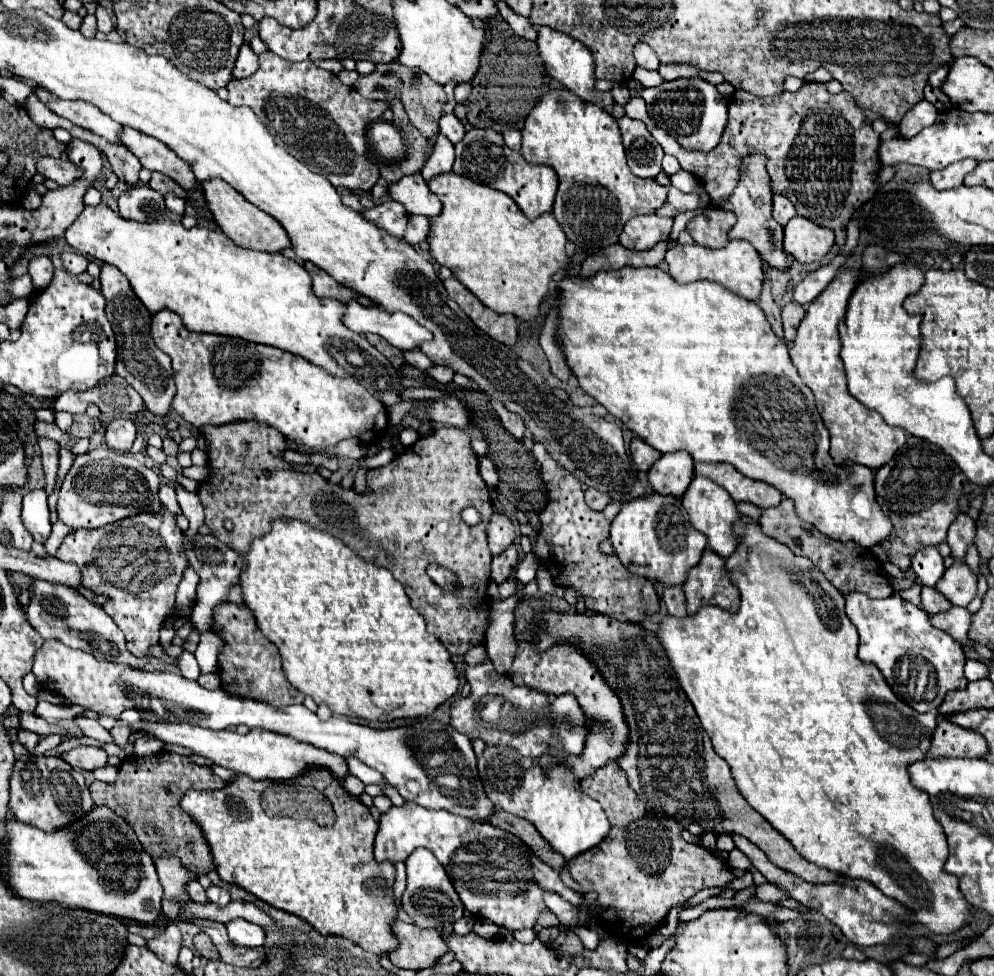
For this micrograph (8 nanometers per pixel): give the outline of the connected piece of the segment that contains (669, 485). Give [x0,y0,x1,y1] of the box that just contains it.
[649,450,693,498]

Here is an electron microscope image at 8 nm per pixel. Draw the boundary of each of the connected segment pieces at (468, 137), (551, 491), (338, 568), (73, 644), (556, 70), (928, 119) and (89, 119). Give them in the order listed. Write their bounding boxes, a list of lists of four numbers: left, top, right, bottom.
[[453,128,557,218],[533,442,659,622],[241,520,459,722],[27,580,147,668],[535,26,615,110],[899,100,937,138],[35,86,121,142]]

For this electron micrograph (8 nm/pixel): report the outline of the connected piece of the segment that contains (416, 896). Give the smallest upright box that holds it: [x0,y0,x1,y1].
[403,848,465,928]

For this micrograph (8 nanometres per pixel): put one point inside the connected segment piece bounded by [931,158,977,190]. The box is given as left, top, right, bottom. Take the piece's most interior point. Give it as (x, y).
(951, 177)

